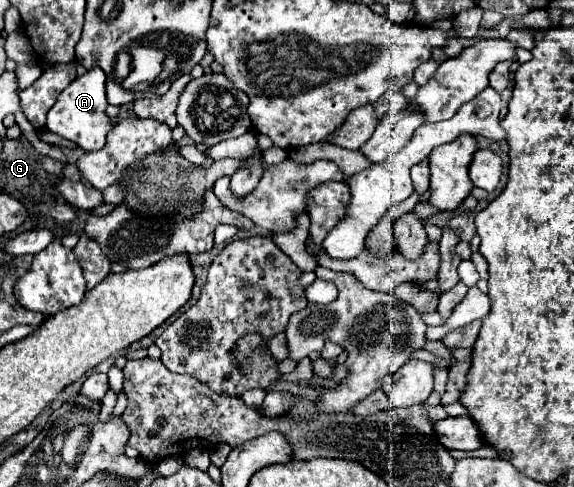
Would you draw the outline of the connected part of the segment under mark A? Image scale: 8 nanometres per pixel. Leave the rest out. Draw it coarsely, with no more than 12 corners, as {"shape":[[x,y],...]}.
{"shape":[[105,72],[77,76],[47,114],[47,128],[83,150],[99,150]]}

